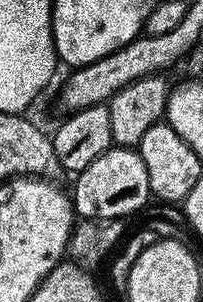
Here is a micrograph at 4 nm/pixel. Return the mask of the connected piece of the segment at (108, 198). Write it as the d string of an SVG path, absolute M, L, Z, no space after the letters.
M113 147L107 149L90 167L75 174L76 190L70 196L75 212L81 218L128 219L147 201L150 201L150 179L146 175L146 163L142 163L139 152L132 147Z

